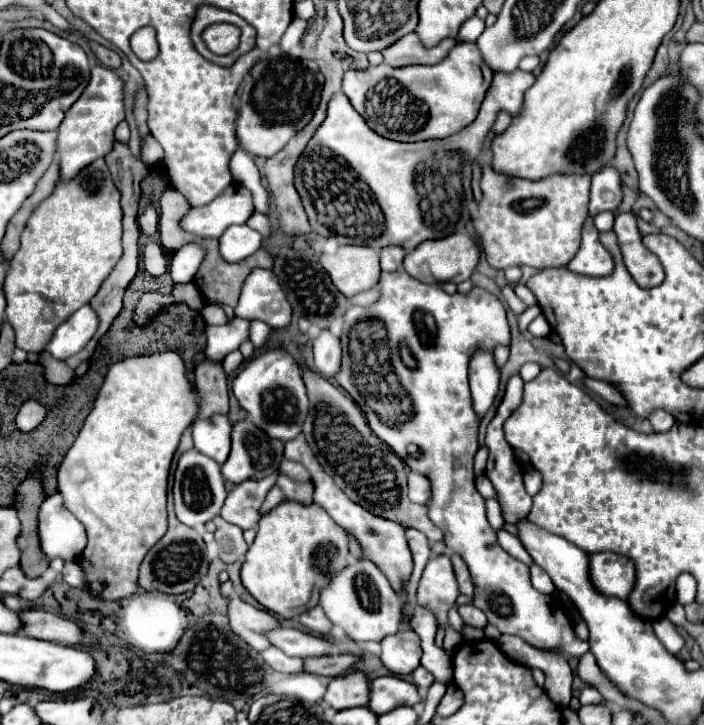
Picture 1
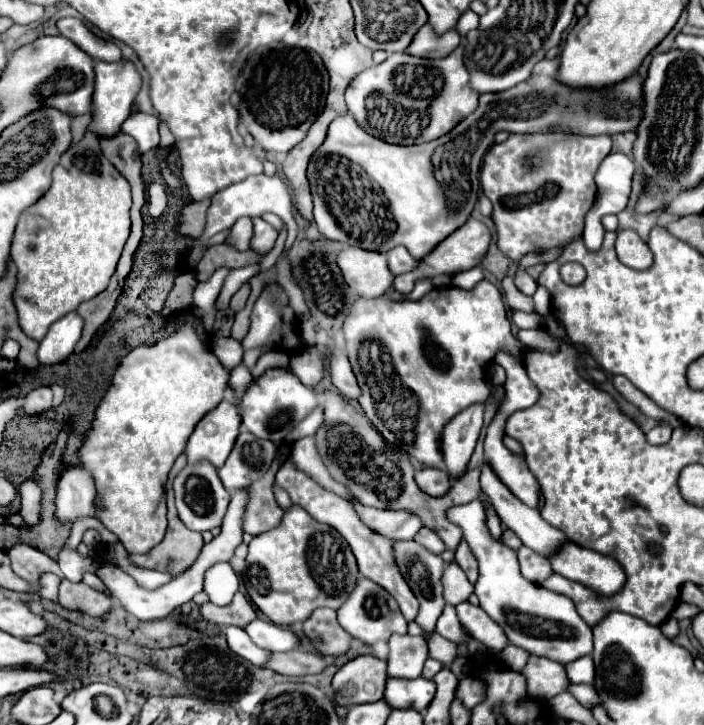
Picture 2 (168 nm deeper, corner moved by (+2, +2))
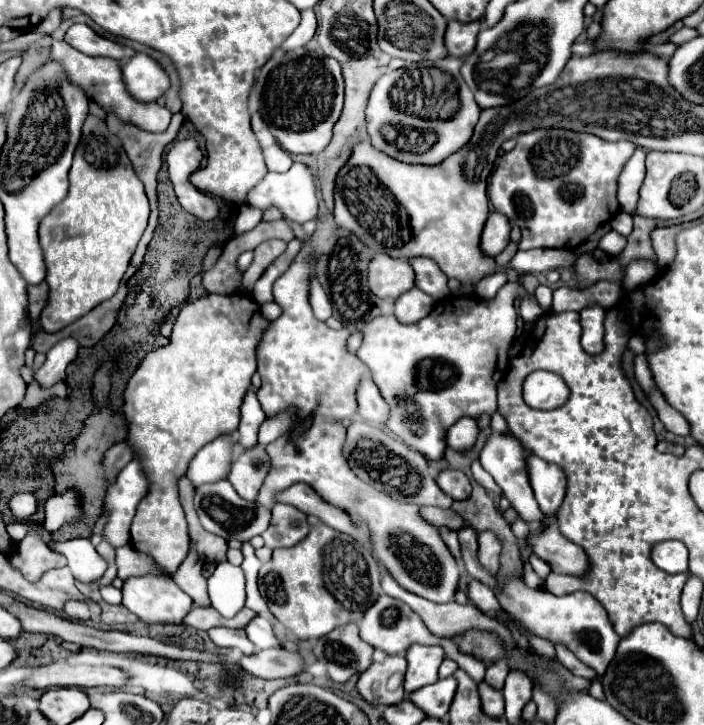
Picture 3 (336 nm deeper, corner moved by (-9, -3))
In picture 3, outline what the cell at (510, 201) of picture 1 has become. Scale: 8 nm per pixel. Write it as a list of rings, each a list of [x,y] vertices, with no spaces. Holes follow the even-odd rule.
[[[536,129],[520,135],[516,147],[498,159],[498,167],[490,177],[488,197],[496,211],[506,215],[520,227],[522,239],[518,243],[518,249],[552,247],[570,251],[580,247],[590,233],[594,233],[602,223],[610,221],[620,211],[620,205],[616,201],[616,181],[634,149],[636,145],[628,141],[610,143],[586,133]]]

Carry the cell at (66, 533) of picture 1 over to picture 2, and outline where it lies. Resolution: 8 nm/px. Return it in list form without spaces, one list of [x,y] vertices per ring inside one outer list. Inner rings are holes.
[[[71,466],[63,472],[57,488],[57,518],[75,522],[79,516],[89,516],[89,506],[95,500],[95,480],[83,466]]]

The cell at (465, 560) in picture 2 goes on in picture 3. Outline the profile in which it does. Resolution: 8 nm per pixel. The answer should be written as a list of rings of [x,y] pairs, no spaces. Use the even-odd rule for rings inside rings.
[[[484,531],[478,535],[478,561],[488,569],[490,575],[496,577],[498,573],[498,555],[500,555],[500,541],[496,539],[494,533]]]

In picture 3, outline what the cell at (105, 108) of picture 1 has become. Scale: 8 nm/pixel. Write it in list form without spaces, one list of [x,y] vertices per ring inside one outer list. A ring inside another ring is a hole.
[[[136,53],[130,61],[122,63],[122,79],[138,103],[158,101],[170,85],[164,69],[144,53]]]

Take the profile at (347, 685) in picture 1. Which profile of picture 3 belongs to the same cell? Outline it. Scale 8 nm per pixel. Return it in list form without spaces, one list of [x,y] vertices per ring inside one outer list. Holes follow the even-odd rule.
[[[392,655],[386,657],[382,663],[372,663],[368,667],[368,671],[360,673],[358,681],[356,681],[356,689],[358,693],[364,697],[364,701],[368,701],[370,705],[396,705],[404,699],[404,673],[406,673],[406,659],[402,655]]]

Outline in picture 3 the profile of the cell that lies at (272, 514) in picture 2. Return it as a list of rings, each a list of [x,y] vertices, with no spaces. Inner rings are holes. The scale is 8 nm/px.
[[[276,503],[272,507],[272,519],[268,529],[262,533],[262,539],[266,541],[266,547],[292,547],[298,541],[302,541],[308,535],[310,527],[306,521],[306,515],[298,511],[292,505]]]

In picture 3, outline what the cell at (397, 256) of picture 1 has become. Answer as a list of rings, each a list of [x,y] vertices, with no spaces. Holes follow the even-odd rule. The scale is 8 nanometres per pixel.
[[[412,257],[408,259],[414,273],[416,273],[416,287],[428,293],[432,299],[440,301],[450,295],[450,289],[446,285],[448,277],[436,267],[436,263],[428,257]]]

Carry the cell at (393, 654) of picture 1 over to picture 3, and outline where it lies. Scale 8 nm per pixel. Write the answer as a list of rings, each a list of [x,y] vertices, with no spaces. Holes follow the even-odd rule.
[[[412,645],[406,651],[406,661],[408,661],[404,677],[406,693],[436,683],[442,659],[444,659],[444,649],[438,645]]]

